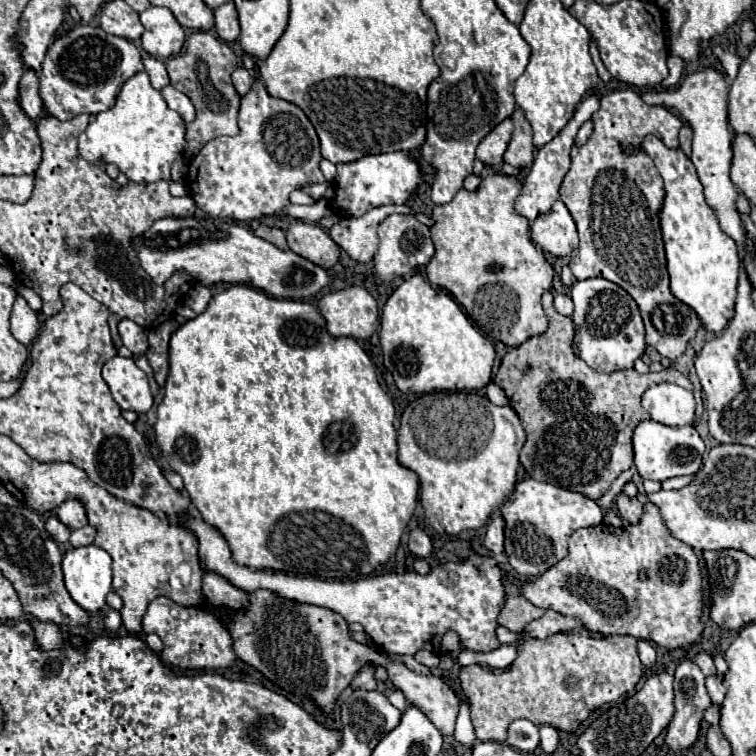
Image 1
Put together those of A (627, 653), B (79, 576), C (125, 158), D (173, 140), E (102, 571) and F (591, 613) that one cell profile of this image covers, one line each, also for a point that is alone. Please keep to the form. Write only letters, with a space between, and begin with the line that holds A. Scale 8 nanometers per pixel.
A
B E
C D
F

